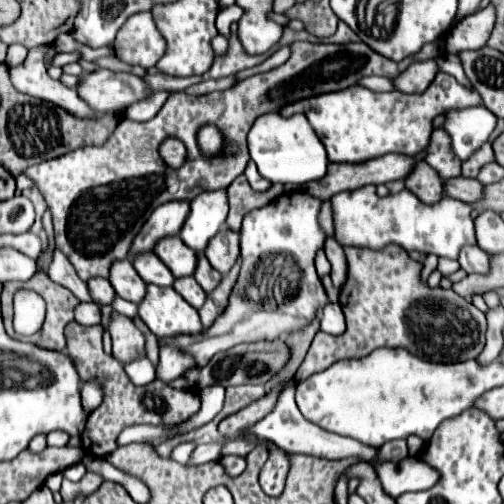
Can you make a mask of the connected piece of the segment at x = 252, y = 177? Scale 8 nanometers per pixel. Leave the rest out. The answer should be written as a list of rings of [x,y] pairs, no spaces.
[[[250,160],[250,164],[246,166],[246,170],[244,170],[244,174],[248,176],[248,182],[250,182],[250,186],[256,190],[256,192],[264,192],[264,190],[268,190],[270,188],[270,180],[266,180],[266,178],[262,178],[262,176],[258,176],[258,170],[254,168],[254,162]]]

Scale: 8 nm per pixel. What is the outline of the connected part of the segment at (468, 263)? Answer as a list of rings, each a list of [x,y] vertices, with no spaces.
[[[468,244],[466,248],[462,248],[462,252],[458,256],[458,262],[468,274],[472,274],[472,272],[486,274],[488,272],[488,264],[490,264],[490,256],[486,252],[482,252],[482,248]]]

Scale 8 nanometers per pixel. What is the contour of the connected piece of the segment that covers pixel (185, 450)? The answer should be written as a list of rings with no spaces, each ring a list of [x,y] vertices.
[[[184,442],[184,444],[178,444],[172,452],[172,458],[180,464],[188,464],[188,458],[190,458],[190,452],[194,450],[194,444],[192,442]]]

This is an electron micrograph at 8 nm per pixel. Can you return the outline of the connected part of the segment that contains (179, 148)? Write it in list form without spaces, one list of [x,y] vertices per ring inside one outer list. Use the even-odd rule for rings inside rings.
[[[168,138],[168,140],[164,140],[162,146],[160,146],[160,156],[162,156],[162,160],[164,160],[168,166],[178,168],[178,164],[182,166],[182,162],[184,162],[184,158],[186,158],[186,148],[184,148],[184,144],[182,144],[180,140]]]

